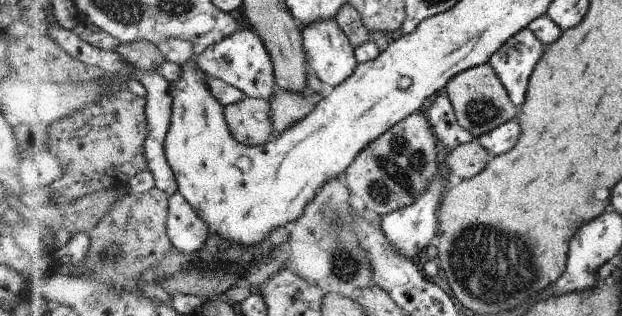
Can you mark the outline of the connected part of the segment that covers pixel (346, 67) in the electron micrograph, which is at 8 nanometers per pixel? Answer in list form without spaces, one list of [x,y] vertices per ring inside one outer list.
[[[334,19],[304,26],[302,35],[307,63],[323,83],[334,88],[355,74],[359,64],[354,49]]]

